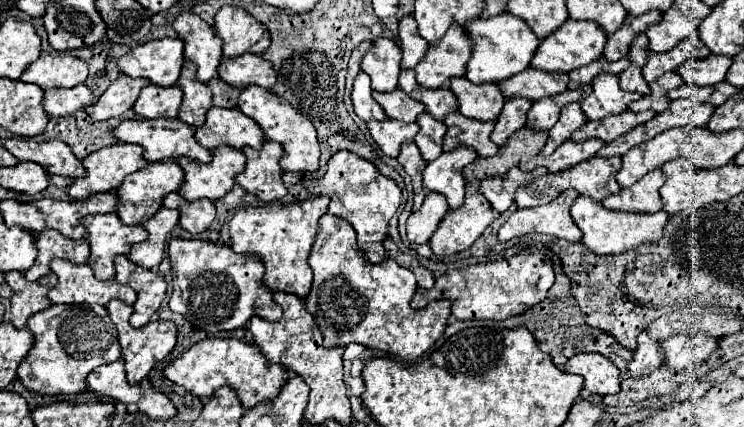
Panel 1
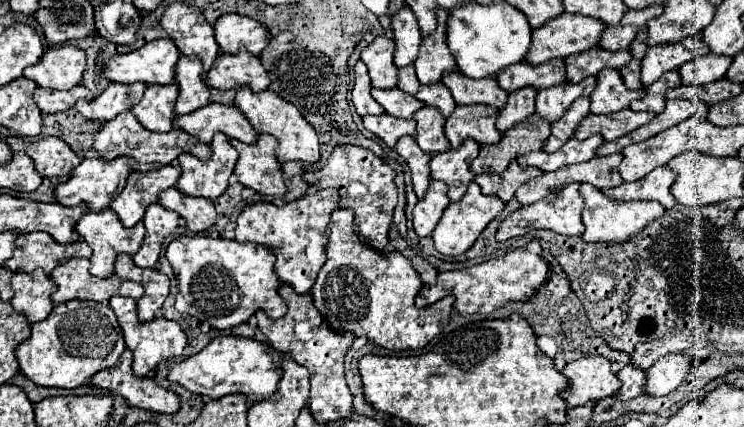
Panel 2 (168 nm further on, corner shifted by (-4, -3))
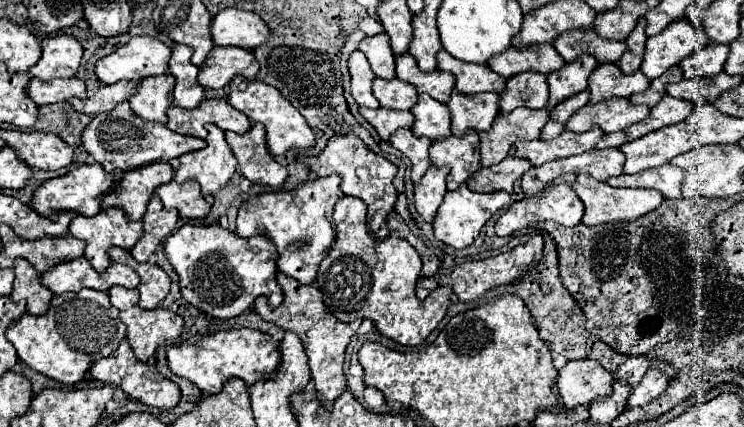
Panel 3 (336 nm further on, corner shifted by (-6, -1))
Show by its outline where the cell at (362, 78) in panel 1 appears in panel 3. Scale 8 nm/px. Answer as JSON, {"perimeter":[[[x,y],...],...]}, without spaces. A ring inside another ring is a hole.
{"perimeter":[[[355,50],[349,58],[349,72],[351,72],[351,94],[357,100],[357,104],[365,108],[377,108],[379,102],[371,92],[371,82],[375,80],[375,74],[367,58],[359,50]]]}

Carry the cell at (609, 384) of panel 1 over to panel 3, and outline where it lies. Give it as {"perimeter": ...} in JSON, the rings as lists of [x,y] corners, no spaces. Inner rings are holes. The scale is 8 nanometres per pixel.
{"perimeter":[[[591,358],[583,360],[571,360],[559,370],[557,388],[563,398],[565,408],[575,408],[579,404],[589,406],[597,396],[609,396],[613,392],[613,374],[609,370],[603,370],[603,366]]]}

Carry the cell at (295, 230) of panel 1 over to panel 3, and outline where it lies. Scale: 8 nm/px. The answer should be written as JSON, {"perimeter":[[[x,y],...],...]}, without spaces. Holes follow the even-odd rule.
{"perimeter":[[[337,174],[317,178],[315,182],[305,182],[297,192],[267,192],[247,198],[237,214],[237,234],[241,238],[267,236],[275,242],[279,260],[279,272],[295,278],[301,284],[311,284],[317,276],[319,264],[329,252],[335,230],[331,224],[331,214],[341,198],[341,178]]]}

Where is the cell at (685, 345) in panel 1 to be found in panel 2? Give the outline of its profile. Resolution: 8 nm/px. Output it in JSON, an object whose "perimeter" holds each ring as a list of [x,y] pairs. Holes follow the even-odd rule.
{"perimeter":[[[667,354],[645,372],[645,392],[649,396],[667,396],[673,392],[691,368],[689,354]]]}

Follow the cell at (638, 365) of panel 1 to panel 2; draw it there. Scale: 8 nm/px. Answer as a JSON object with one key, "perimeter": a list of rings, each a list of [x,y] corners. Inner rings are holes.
{"perimeter":[[[629,364],[629,366],[625,366],[617,374],[617,378],[623,382],[623,386],[615,392],[615,398],[619,398],[619,400],[631,400],[631,398],[637,398],[643,392],[643,386],[645,386],[645,370],[633,368]]]}

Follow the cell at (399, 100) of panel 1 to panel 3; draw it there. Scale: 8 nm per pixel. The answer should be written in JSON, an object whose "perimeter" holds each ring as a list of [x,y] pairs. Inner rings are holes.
{"perimeter":[[[393,78],[393,80],[373,80],[373,94],[381,102],[383,108],[391,110],[411,110],[419,100],[415,86]]]}

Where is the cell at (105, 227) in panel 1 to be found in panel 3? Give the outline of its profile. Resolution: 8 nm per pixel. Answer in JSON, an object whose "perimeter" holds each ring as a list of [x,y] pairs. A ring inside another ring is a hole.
{"perimeter":[[[109,208],[109,210],[101,210],[97,216],[75,216],[69,224],[69,234],[87,242],[87,248],[85,248],[85,258],[91,262],[91,266],[95,268],[95,272],[105,272],[107,266],[111,264],[111,258],[107,254],[107,250],[111,246],[119,246],[119,248],[127,248],[131,250],[135,246],[135,242],[143,236],[143,224],[141,222],[133,222],[133,220],[127,220],[125,214],[119,210],[119,208]]]}

